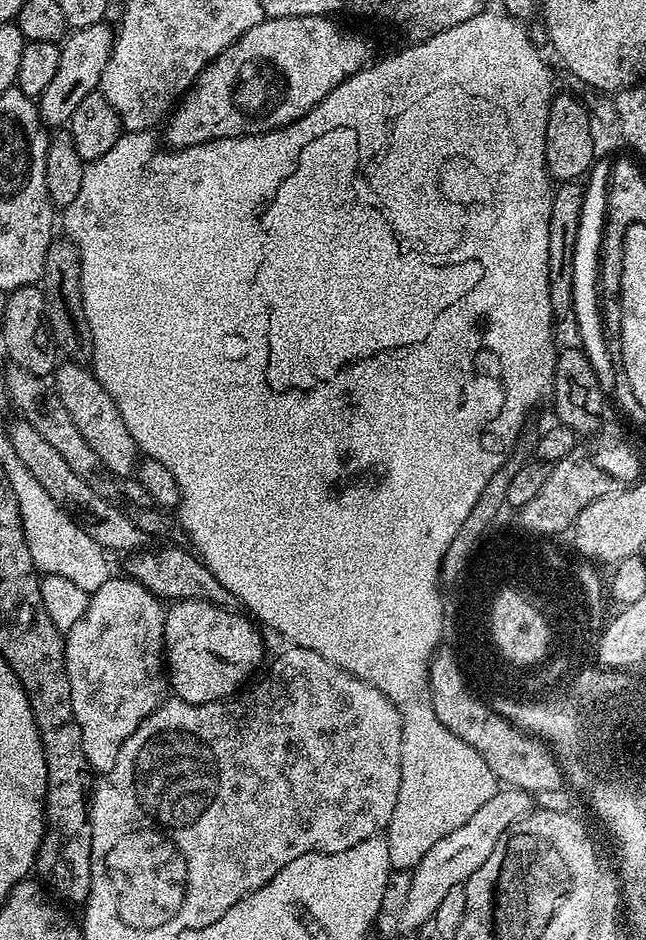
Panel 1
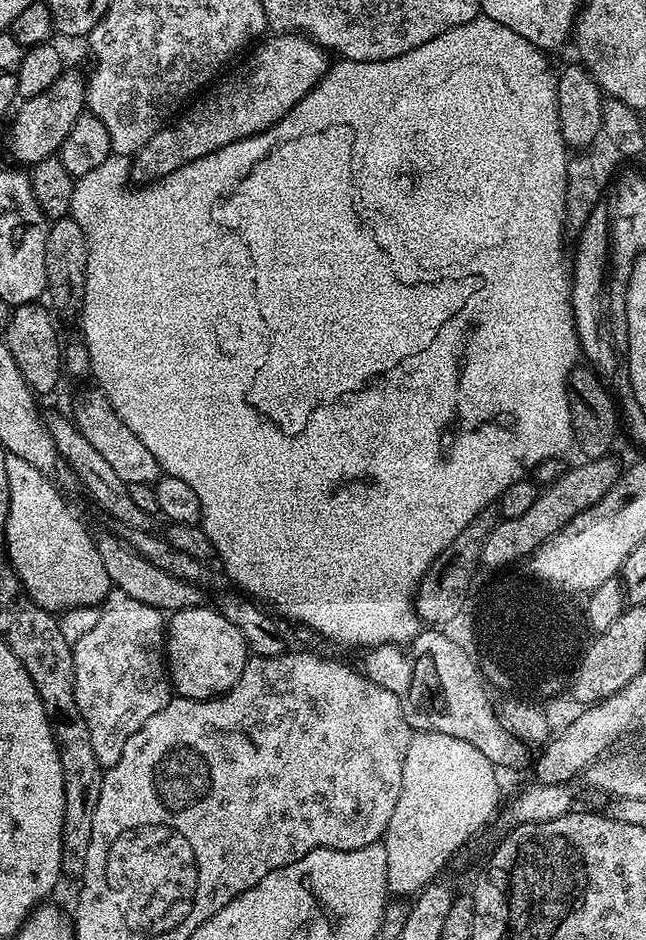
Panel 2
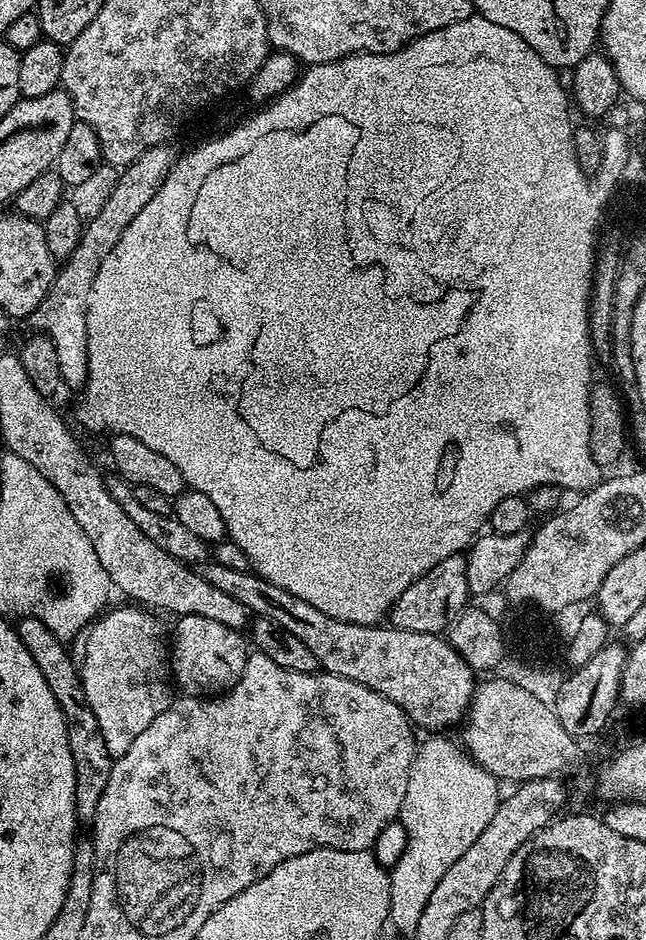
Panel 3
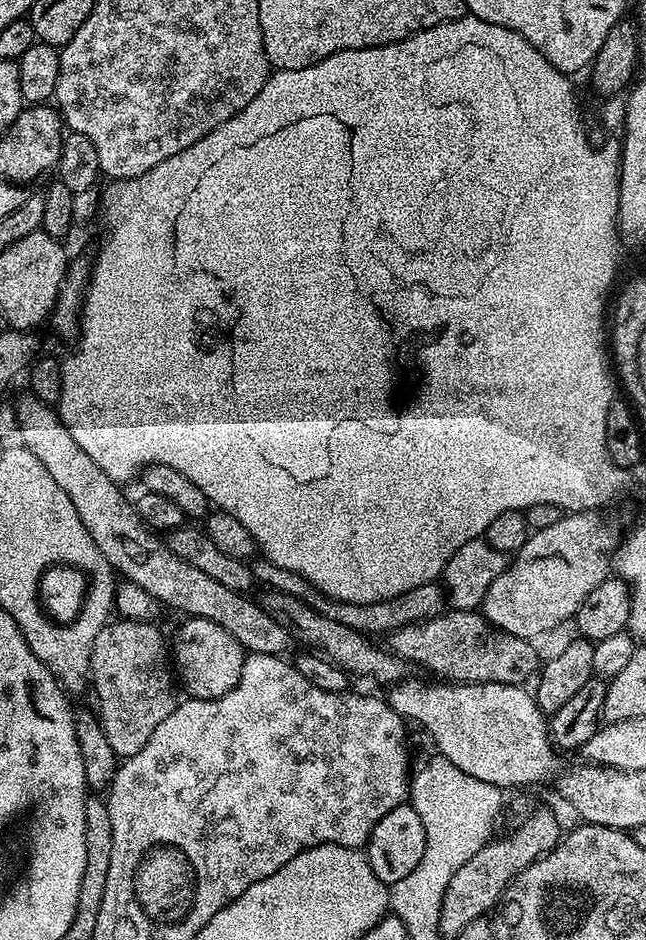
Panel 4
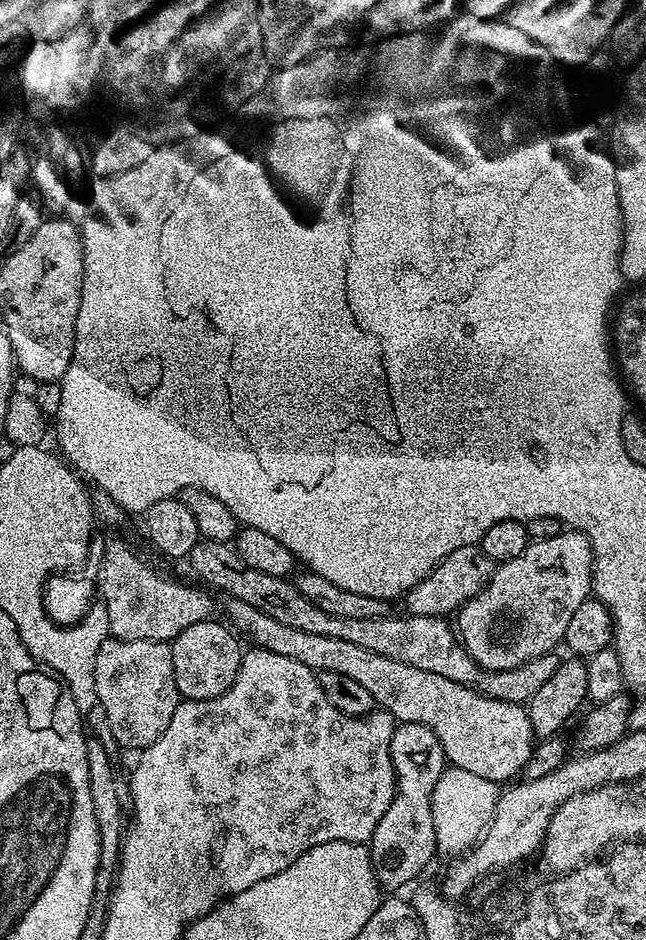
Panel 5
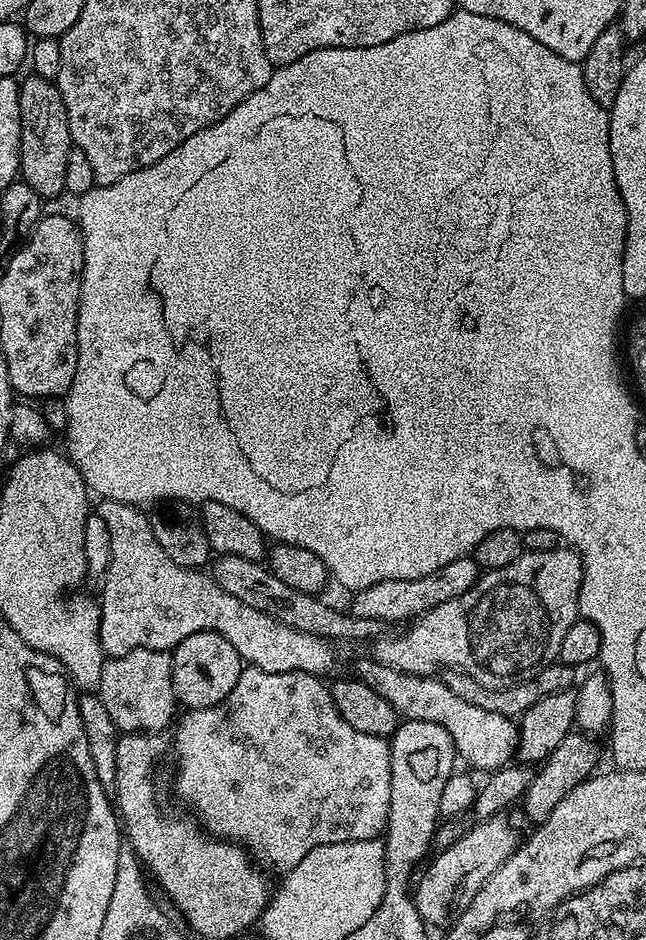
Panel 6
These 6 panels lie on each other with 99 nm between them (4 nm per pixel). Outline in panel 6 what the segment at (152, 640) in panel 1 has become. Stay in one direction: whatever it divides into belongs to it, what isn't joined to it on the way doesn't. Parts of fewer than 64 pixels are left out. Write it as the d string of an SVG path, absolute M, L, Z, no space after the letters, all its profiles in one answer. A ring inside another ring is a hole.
M139 648L105 659L98 695L110 718L114 718L114 726L121 733L163 733L163 728L173 723L178 709L176 691L172 685L171 651Z

